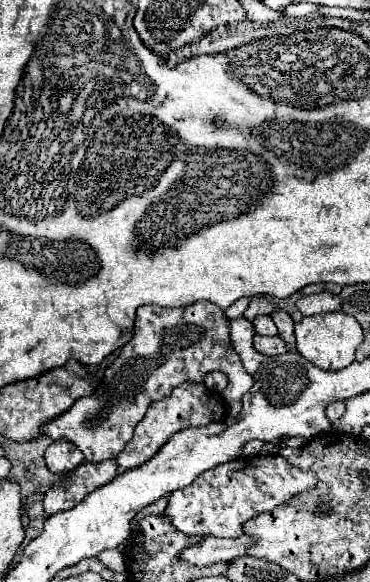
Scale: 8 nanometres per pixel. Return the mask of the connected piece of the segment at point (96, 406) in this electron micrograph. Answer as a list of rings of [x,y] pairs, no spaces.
[[[197,301],[179,309],[139,307],[131,341],[121,347],[105,369],[95,393],[77,399],[71,409],[43,423],[39,435],[53,441],[73,441],[91,463],[113,459],[133,437],[133,429],[143,419],[149,403],[171,395],[185,381],[203,381],[215,369],[228,377],[229,384],[221,393],[226,402],[241,400],[253,385],[253,377],[243,369],[239,353],[233,349],[229,319],[217,305]]]

